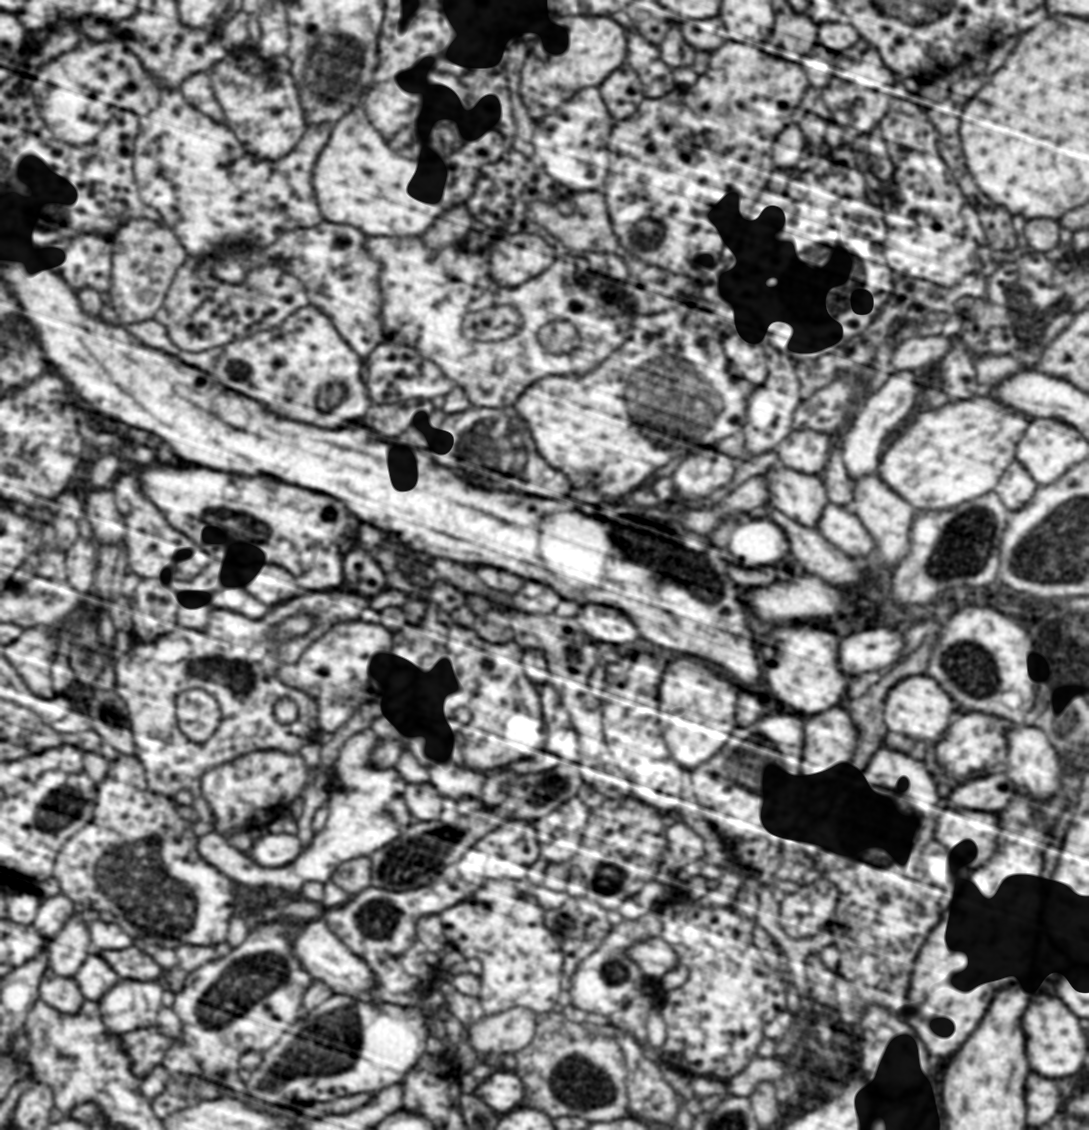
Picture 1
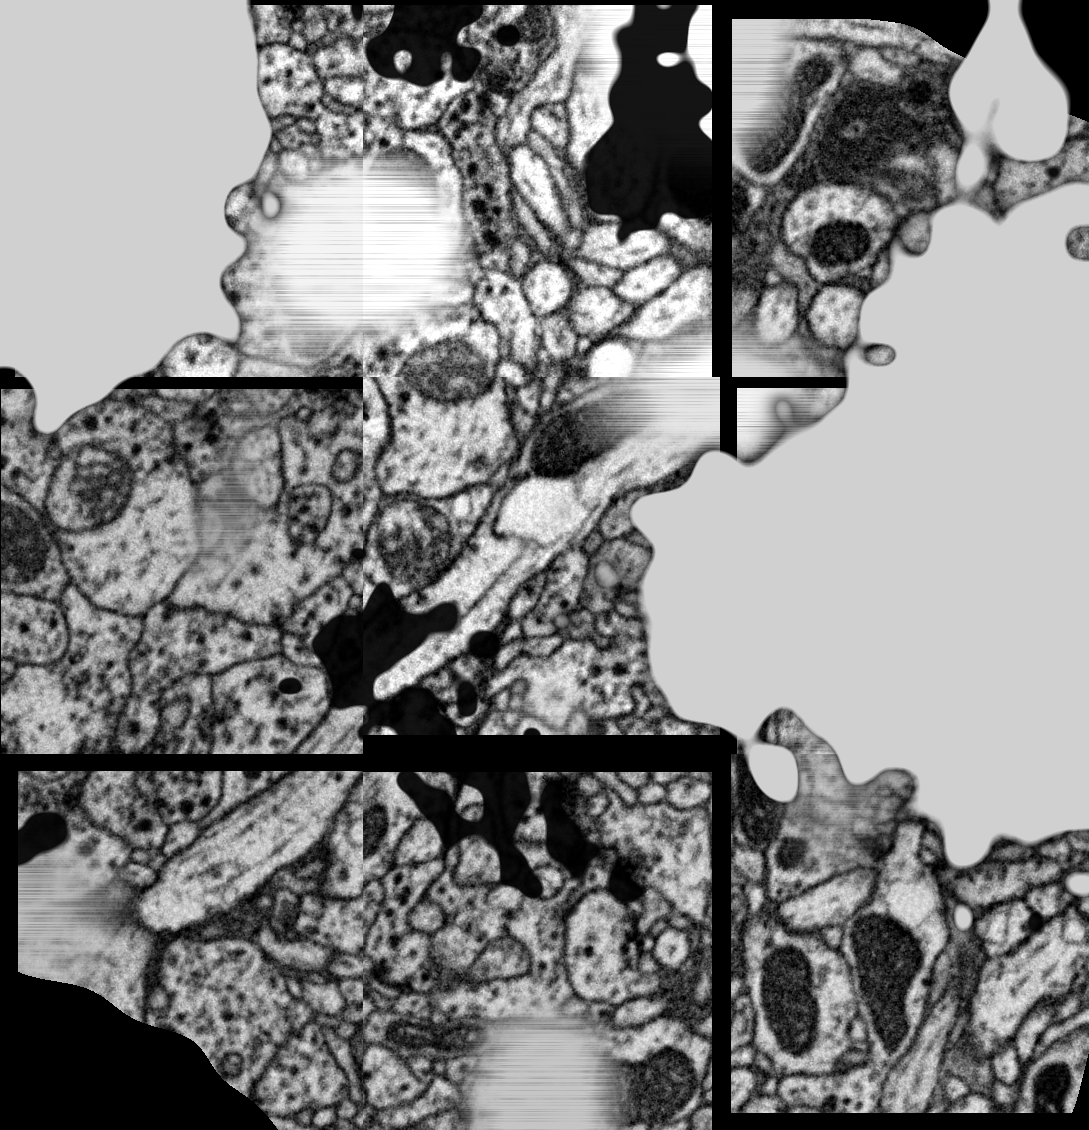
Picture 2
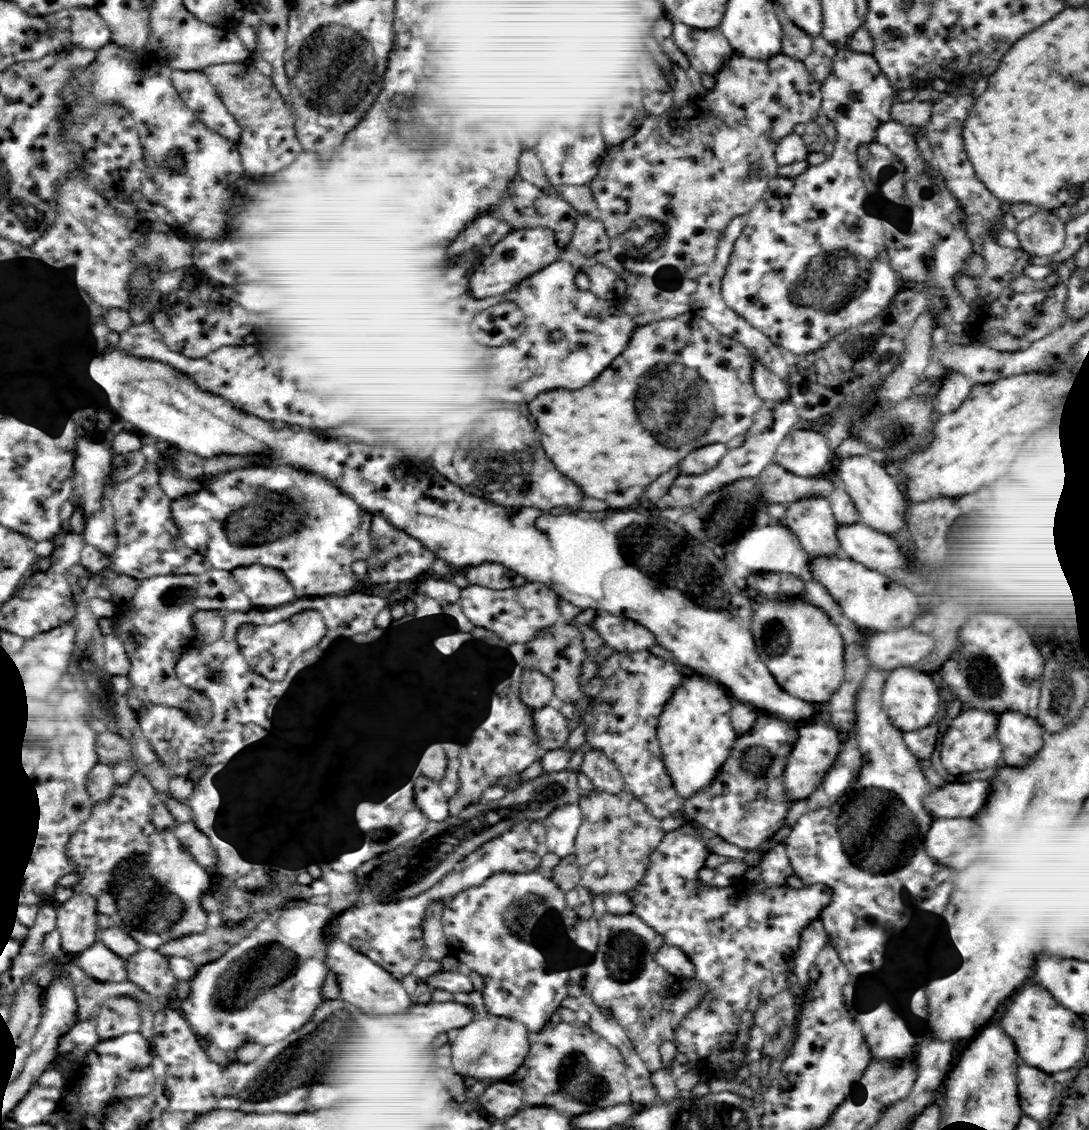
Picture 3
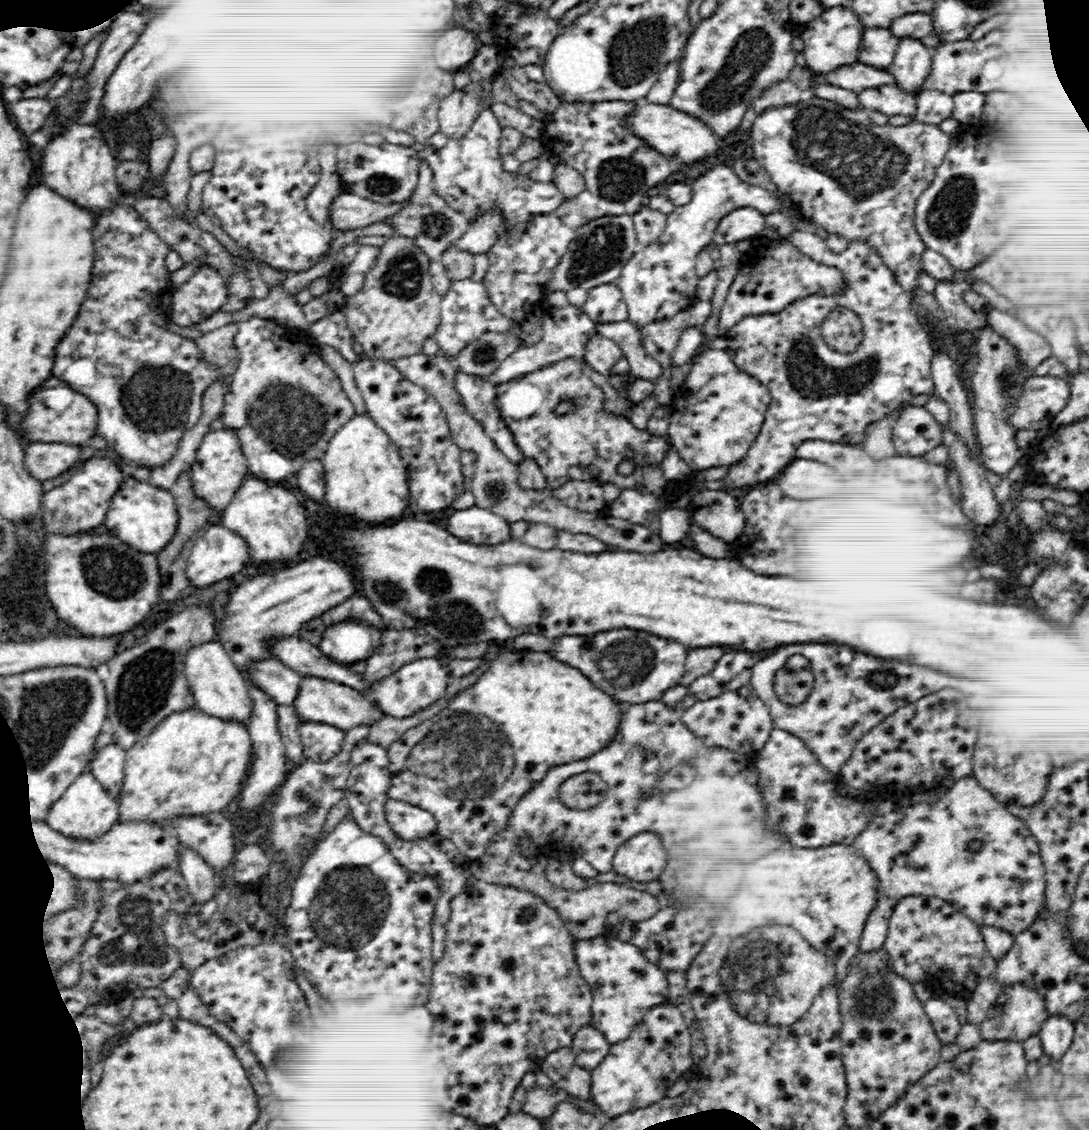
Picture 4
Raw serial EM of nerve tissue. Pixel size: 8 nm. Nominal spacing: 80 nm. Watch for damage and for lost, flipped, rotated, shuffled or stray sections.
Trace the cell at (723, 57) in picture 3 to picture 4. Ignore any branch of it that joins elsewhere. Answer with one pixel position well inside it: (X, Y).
(515, 1127)

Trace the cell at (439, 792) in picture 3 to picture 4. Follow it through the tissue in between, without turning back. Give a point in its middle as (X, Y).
(604, 304)

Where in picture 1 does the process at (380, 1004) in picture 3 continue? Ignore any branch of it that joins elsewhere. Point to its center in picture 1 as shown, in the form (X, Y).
(323, 954)

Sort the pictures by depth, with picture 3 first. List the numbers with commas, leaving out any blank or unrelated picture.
3, 2, 1, 4

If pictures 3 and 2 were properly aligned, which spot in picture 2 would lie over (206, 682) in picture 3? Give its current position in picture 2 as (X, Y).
(483, 938)

